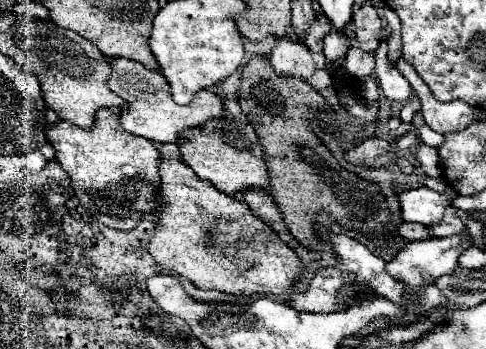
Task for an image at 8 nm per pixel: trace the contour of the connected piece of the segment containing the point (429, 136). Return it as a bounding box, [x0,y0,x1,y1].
[412,113,444,147]

